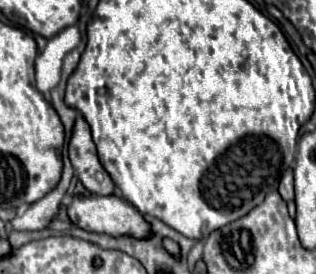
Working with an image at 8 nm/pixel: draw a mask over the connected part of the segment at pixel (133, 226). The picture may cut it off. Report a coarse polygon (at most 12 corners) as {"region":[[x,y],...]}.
{"region":[[74,194],[68,218],[86,232],[148,238],[120,196]]}

